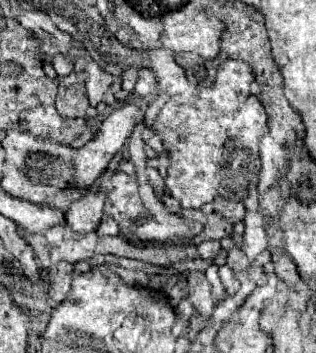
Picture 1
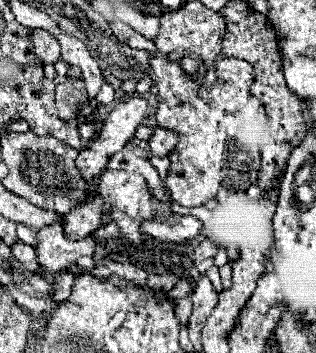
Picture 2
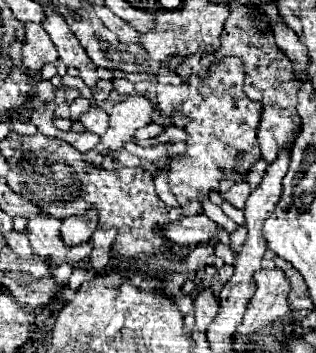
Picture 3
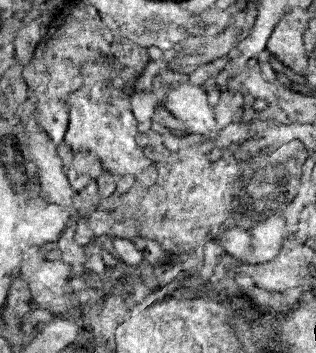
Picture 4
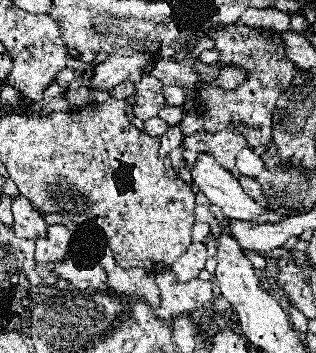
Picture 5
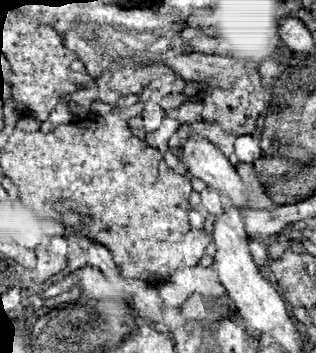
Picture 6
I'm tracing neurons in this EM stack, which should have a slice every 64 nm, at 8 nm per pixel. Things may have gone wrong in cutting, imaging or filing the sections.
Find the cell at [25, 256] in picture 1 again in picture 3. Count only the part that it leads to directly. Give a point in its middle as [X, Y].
[15, 239]

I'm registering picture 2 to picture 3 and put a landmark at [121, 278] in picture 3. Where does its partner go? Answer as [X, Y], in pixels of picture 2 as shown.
[121, 278]

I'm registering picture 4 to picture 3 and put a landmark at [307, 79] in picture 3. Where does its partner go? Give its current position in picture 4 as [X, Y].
[16, 70]

